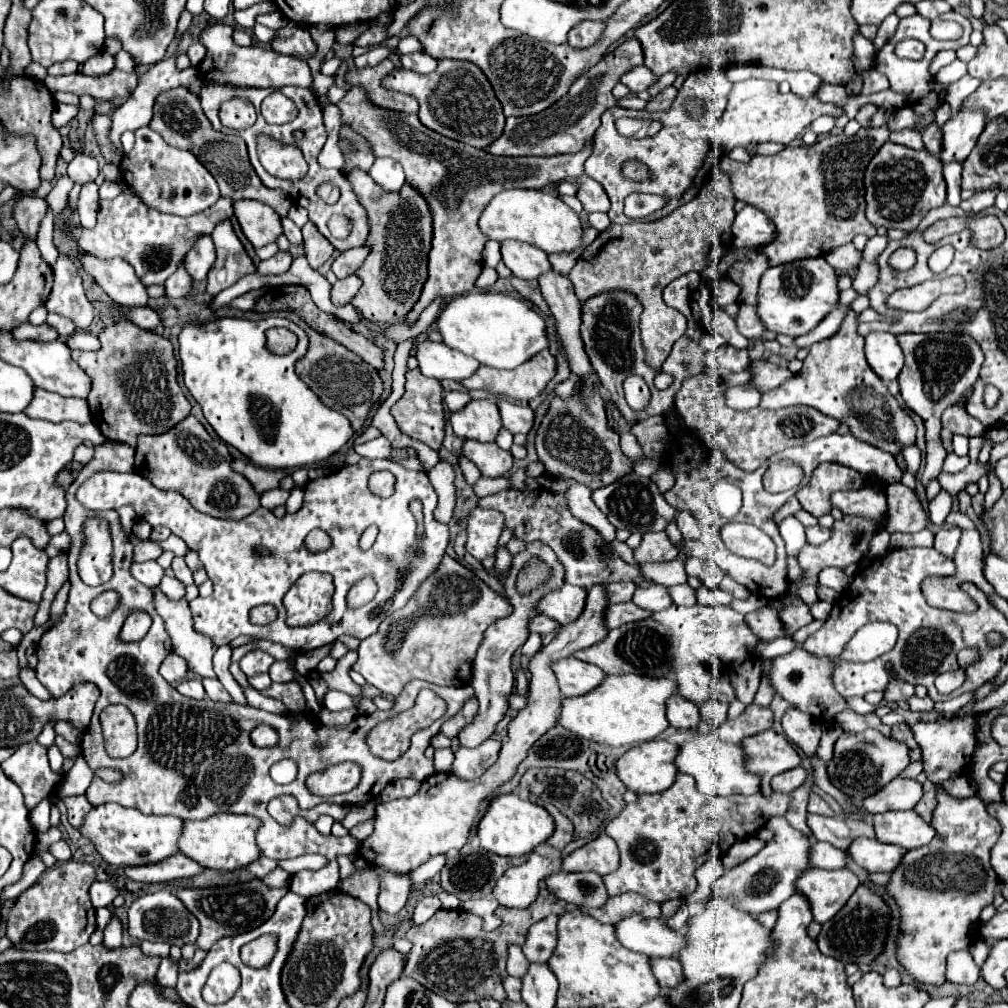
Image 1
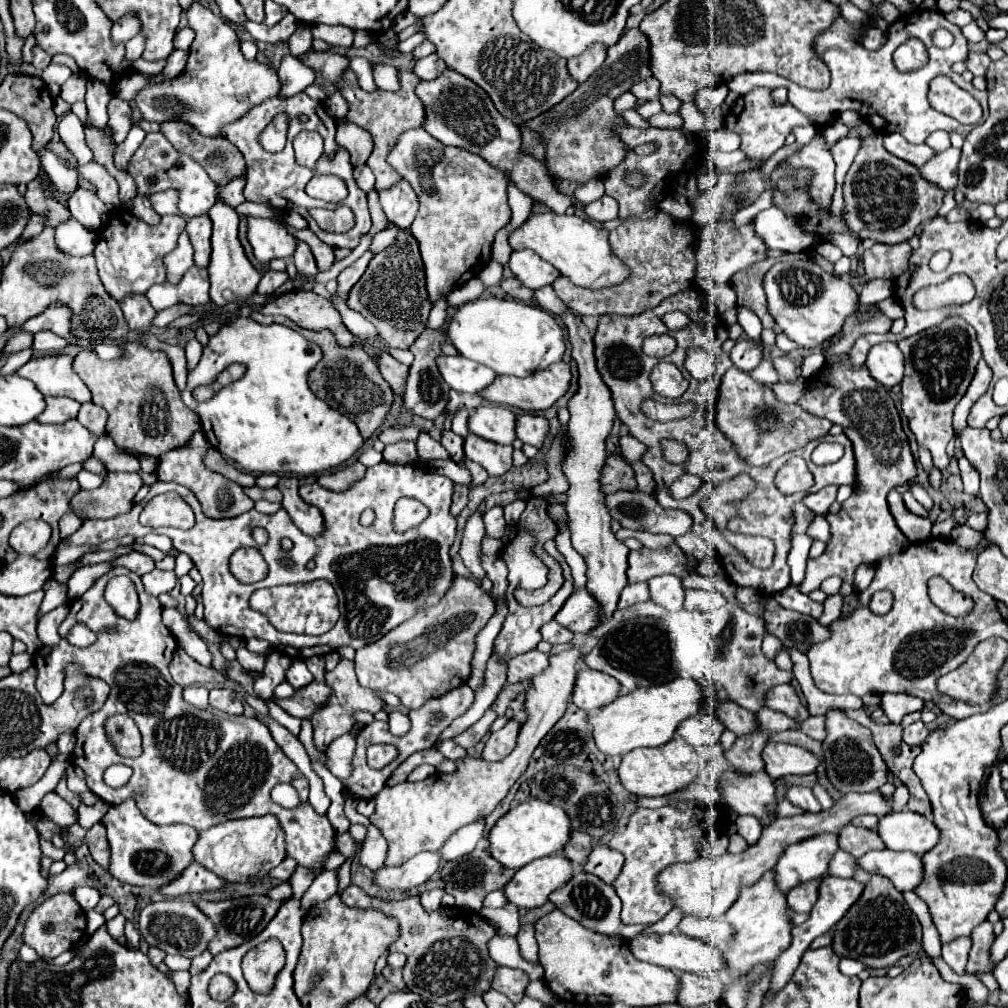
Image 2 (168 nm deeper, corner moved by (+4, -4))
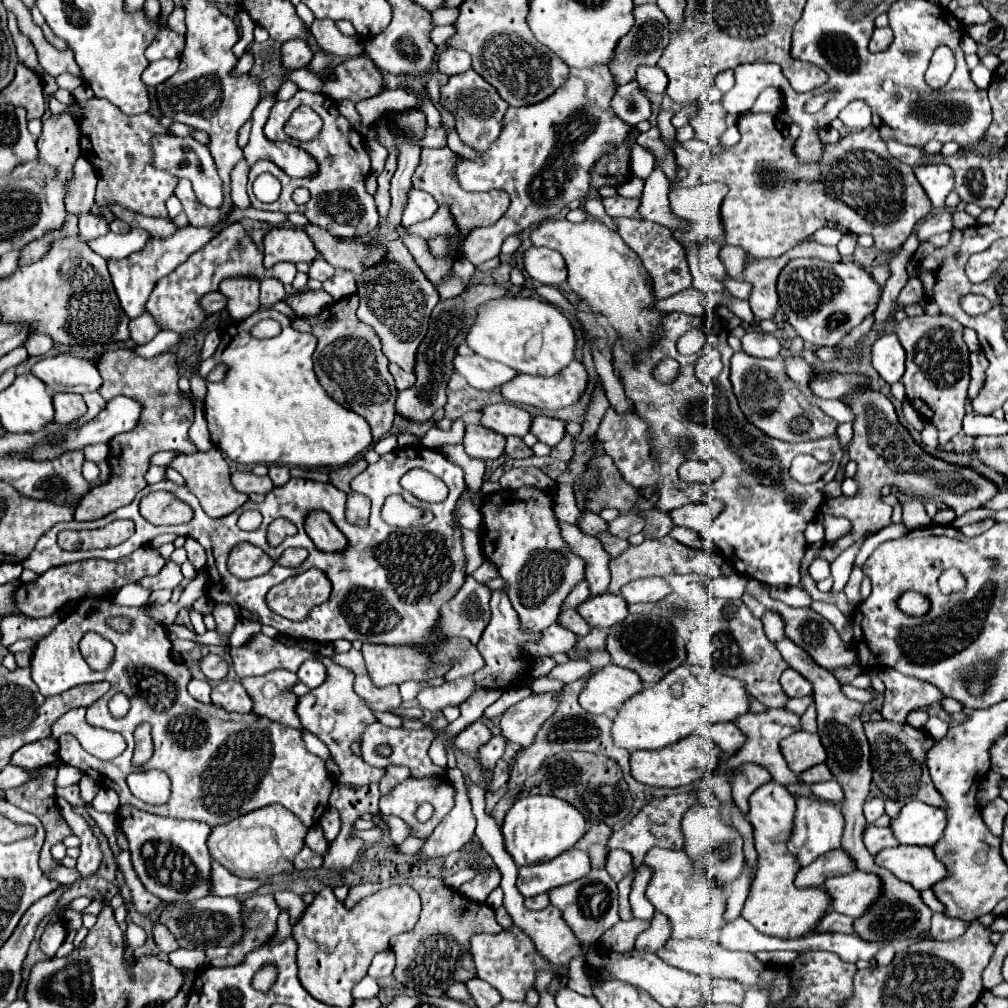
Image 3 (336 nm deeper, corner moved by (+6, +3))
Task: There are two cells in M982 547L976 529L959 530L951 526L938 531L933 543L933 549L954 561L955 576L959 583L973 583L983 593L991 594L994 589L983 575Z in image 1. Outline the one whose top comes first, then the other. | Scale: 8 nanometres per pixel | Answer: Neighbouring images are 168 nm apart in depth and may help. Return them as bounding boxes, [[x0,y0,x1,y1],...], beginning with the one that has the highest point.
[[933,527,961,560],[954,529,994,594]]

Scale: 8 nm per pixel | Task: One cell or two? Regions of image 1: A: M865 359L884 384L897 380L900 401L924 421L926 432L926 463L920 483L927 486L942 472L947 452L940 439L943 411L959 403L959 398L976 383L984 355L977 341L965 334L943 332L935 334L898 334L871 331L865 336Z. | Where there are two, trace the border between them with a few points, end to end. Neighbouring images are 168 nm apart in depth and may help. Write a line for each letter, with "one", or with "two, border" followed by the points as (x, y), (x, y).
A: two, border (897, 336), (896, 340), (904, 357), (903, 364), (896, 377), (897, 379)

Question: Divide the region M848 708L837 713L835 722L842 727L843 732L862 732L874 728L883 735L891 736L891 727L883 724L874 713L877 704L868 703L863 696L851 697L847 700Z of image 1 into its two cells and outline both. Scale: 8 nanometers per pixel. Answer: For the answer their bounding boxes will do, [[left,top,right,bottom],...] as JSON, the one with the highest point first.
[[847,696,878,714],[835,708,891,736]]

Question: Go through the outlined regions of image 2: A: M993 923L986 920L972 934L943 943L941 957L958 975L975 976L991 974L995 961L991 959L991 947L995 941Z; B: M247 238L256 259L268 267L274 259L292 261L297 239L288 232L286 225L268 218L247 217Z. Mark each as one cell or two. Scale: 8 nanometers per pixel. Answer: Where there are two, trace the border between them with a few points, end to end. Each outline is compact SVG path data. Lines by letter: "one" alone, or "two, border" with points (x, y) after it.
A: two, border (969, 936), (970, 947), (965, 962), (965, 973)
B: one

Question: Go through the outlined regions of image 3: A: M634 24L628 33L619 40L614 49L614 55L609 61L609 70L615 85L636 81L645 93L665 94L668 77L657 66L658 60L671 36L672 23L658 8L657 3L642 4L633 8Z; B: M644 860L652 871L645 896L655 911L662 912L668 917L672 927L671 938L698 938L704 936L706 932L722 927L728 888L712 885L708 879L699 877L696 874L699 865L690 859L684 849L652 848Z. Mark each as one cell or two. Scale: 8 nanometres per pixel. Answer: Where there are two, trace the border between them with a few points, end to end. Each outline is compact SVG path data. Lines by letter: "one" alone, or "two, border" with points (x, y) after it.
A: two, border (656, 65), (641, 65), (636, 70), (635, 80)
B: one

